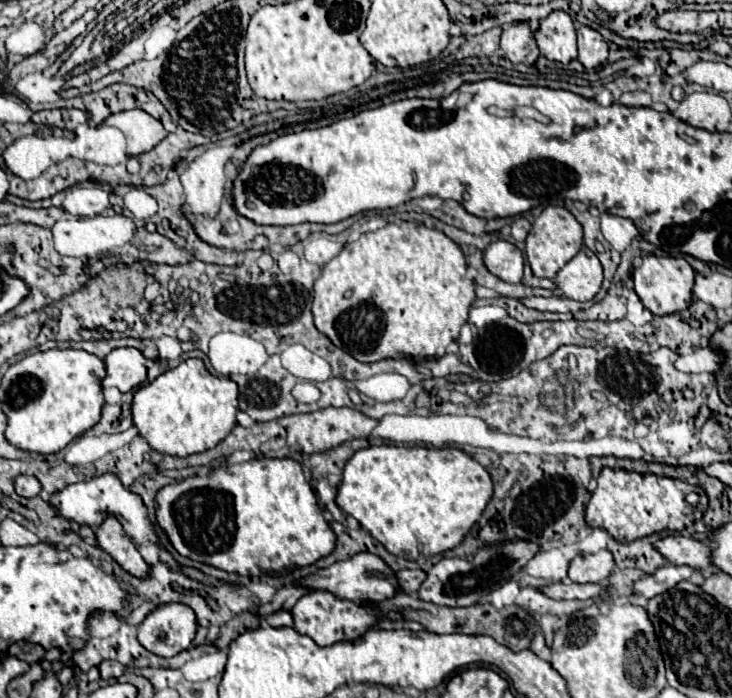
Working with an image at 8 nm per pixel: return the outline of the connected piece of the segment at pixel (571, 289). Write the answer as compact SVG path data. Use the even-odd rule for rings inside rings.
M586 246L556 276L556 284L564 296L578 302L592 300L598 294L602 280L602 264Z

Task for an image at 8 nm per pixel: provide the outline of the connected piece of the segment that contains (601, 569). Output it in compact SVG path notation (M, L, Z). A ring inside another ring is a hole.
M608 550L596 554L578 554L568 566L568 578L572 582L602 582L614 570L614 558Z

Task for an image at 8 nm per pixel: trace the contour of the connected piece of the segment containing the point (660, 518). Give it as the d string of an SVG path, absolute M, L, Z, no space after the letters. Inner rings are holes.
M604 468L598 476L598 486L592 492L592 498L586 504L586 516L584 518L586 518L588 526L606 530L614 540L632 542L632 540L638 540L638 538L644 538L644 536L650 536L650 534L656 534L656 532L662 532L662 530L684 530L684 528L688 528L696 520L696 510L702 512L706 508L702 502L704 502L704 492L702 492L700 486L690 486L682 480L656 476L656 474L642 476L638 472ZM692 492L700 496L700 504L696 504L696 506L688 504L688 500L686 500L686 496L692 494Z

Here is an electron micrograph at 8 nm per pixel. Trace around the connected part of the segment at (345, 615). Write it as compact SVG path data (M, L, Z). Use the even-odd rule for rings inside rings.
M330 592L304 594L294 604L294 608L290 612L292 612L292 620L294 620L292 628L296 628L296 632L300 632L304 636L310 636L320 646L330 646L330 644L342 642L342 640L356 640L366 630L370 630L372 624L378 622L376 612L368 604L356 604L356 602L350 602L350 600L338 600Z

